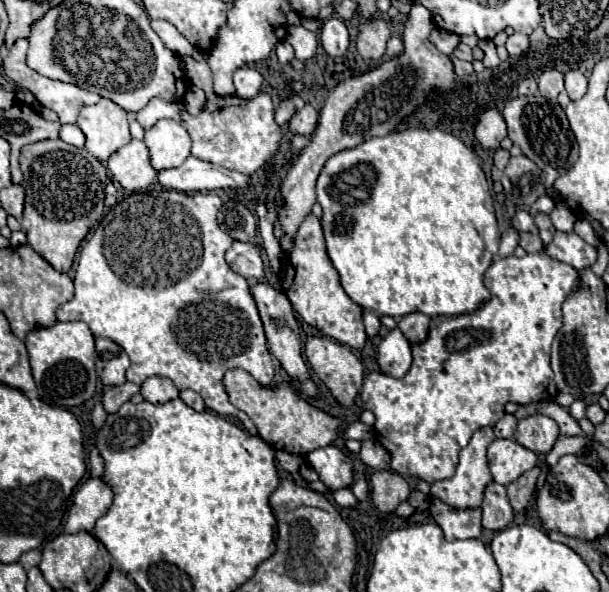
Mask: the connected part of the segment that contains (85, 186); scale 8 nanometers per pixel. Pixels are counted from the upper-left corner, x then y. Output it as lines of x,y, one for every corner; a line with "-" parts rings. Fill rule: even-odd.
60,139
30,143
22,149
20,165
24,171
22,187
26,189
22,231
28,237
28,245
56,271
68,273
80,241
104,213
106,167
86,149
68,145

